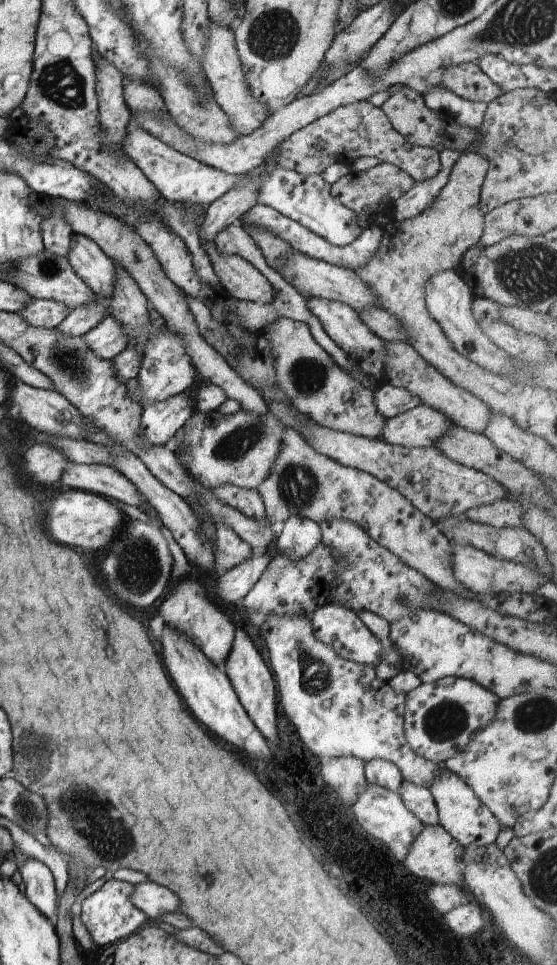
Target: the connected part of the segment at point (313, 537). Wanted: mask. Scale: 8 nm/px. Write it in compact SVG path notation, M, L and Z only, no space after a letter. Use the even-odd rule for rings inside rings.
M292 516L285 521L276 544L277 550L286 558L302 560L321 543L321 540L322 530L317 522L306 517Z

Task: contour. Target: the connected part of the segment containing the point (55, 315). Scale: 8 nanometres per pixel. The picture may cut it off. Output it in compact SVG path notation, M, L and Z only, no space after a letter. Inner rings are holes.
M34 299L34 302L26 304L22 310L19 310L18 314L22 314L22 318L26 318L26 322L32 324L32 326L55 328L66 320L66 316L70 312L72 312L72 309L62 302Z

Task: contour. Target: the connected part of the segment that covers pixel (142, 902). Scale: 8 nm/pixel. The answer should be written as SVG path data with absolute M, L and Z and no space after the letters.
M144 882L136 885L136 890L132 892L132 902L136 908L140 908L142 912L147 914L148 918L159 918L163 914L178 912L178 898L164 886L152 884L152 882Z

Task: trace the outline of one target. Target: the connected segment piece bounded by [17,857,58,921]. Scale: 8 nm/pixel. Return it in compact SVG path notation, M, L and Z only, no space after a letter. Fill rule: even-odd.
M28 857L17 870L22 875L28 900L46 918L50 919L53 916L55 921L56 912L54 910L56 910L58 894L56 894L54 877L48 865L33 857Z

